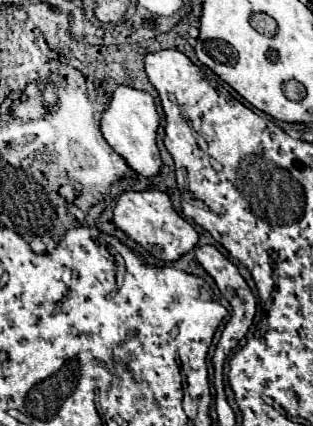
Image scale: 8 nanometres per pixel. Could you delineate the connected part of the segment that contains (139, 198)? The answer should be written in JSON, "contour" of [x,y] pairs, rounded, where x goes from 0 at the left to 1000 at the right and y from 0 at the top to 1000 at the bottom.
{"contour":[[[508,446],[393,451],[387,465],[374,469],[367,493],[361,493],[361,521],[425,568],[438,568],[450,582],[463,582],[495,606],[527,610],[527,615],[565,610],[572,601],[604,592],[636,563],[623,535],[559,498],[540,460],[527,451],[508,451]]]}

